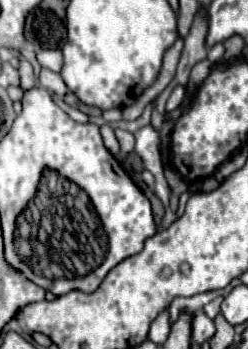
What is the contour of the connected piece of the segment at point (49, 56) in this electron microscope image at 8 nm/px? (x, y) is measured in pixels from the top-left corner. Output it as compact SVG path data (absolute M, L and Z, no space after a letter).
M41 50L37 54L37 60L43 68L49 68L53 72L61 72L63 68L63 54L61 50Z

